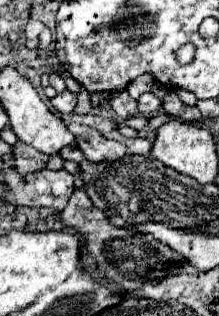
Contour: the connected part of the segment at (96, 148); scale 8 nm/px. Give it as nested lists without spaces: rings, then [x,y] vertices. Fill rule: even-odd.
[[[71,123],[67,129],[75,135],[75,145],[83,151],[85,159],[99,163],[99,161],[119,161],[125,157],[125,145],[119,141],[105,139],[97,129],[87,125]]]

